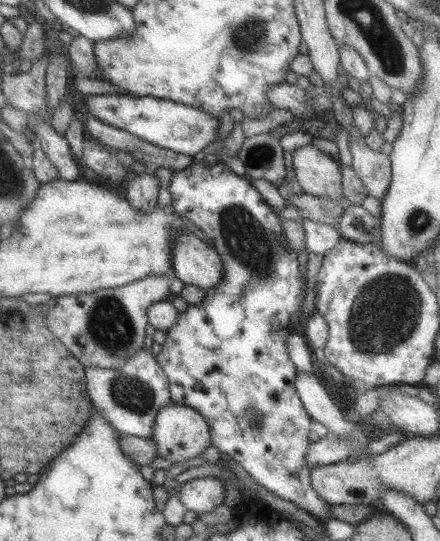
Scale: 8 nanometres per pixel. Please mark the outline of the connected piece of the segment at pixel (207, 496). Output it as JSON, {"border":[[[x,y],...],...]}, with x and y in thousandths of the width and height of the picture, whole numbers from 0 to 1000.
{"border":[[[486,880],[450,882],[411,896],[409,928],[450,952],[480,946],[511,928],[511,896]]]}

